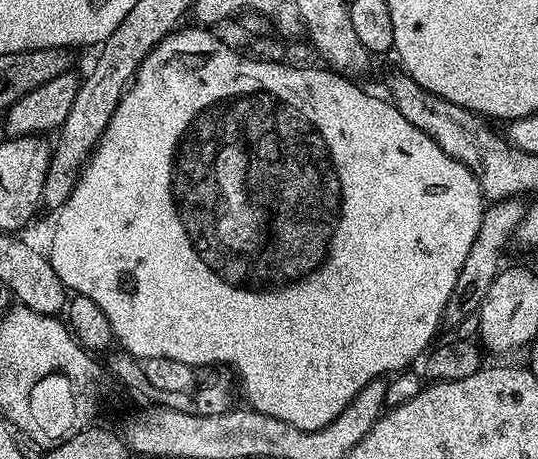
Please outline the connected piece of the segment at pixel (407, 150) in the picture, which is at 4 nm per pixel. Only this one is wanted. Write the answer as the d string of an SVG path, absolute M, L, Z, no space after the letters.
M193 24L190 30L178 28L168 34L162 42L156 46L143 60L143 64L133 75L133 81L125 95L119 100L115 108L115 116L111 116L111 124L103 132L103 136L97 141L97 147L89 155L71 196L56 211L57 223L53 226L53 243L47 249L47 257L51 268L55 268L55 276L65 285L66 291L73 294L87 296L87 300L95 300L99 308L103 308L107 320L111 320L114 339L119 343L120 349L140 360L147 358L170 358L173 362L182 362L185 366L201 366L200 368L231 368L232 373L239 379L239 390L245 393L245 398L250 407L267 416L275 416L275 420L283 420L283 424L291 424L300 430L313 430L329 426L347 404L363 387L374 382L376 378L385 378L406 368L418 361L434 345L438 337L437 329L442 329L447 300L452 296L455 284L459 280L459 268L463 268L463 260L467 260L467 252L471 252L471 244L475 244L475 236L479 232L481 217L487 205L486 199L481 197L481 189L475 180L475 176L459 160L447 156L431 136L427 136L403 112L399 112L392 101L384 97L376 98L368 94L361 86L356 86L352 77L346 76L332 68L313 66L314 64L290 64L284 62L269 62L265 58L250 56L248 53L240 54L233 46L228 46L221 38L213 35L214 31Z

